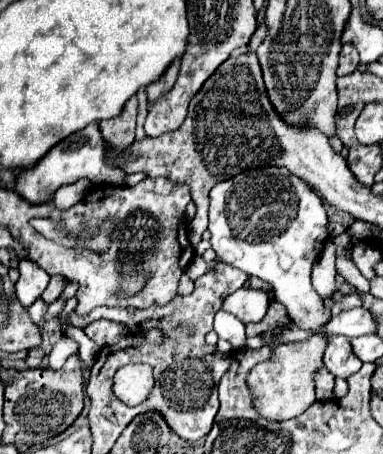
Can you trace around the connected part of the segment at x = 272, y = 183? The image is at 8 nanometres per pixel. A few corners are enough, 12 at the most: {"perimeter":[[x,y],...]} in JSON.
{"perimeter":[[284,168],[210,192],[218,258],[272,284],[302,330],[330,320],[310,282],[322,198]]}

